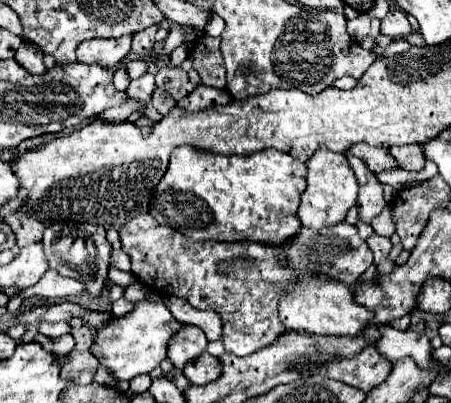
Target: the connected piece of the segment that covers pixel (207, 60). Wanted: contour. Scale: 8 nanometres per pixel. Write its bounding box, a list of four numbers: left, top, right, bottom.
[188,36,226,88]

